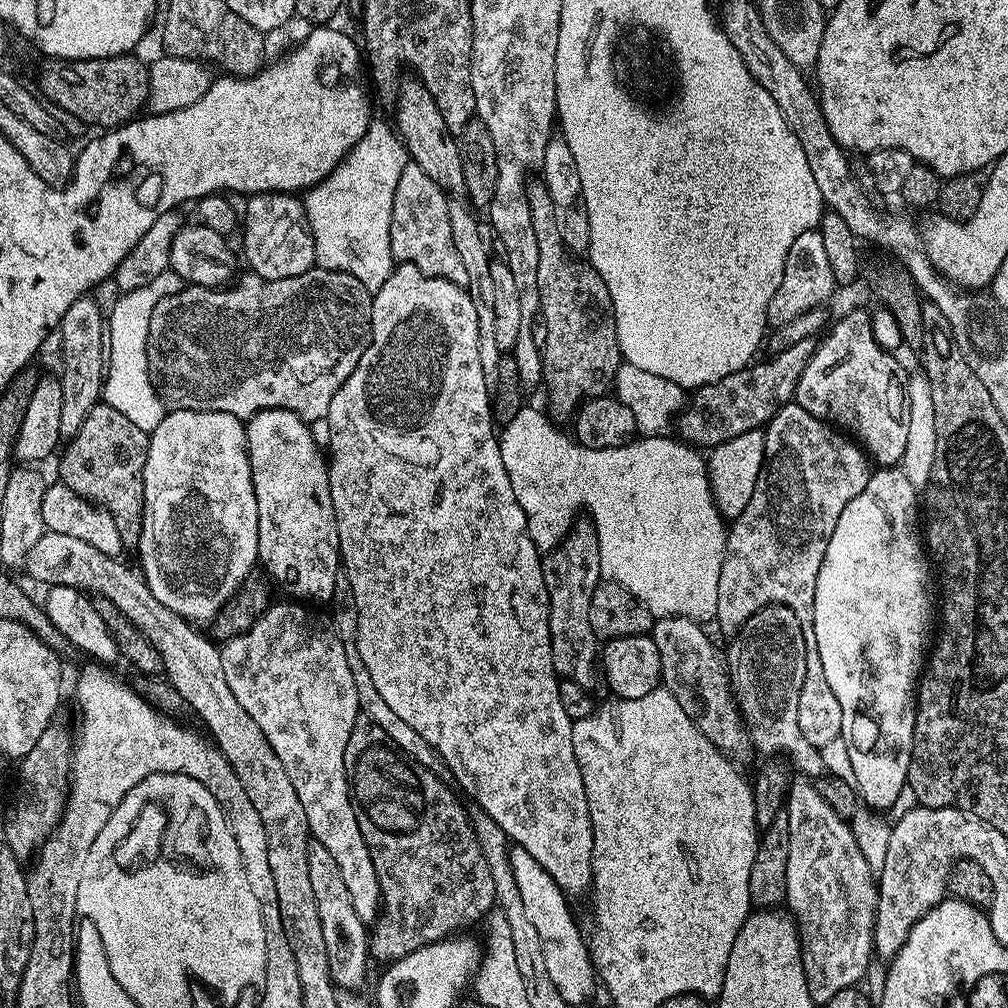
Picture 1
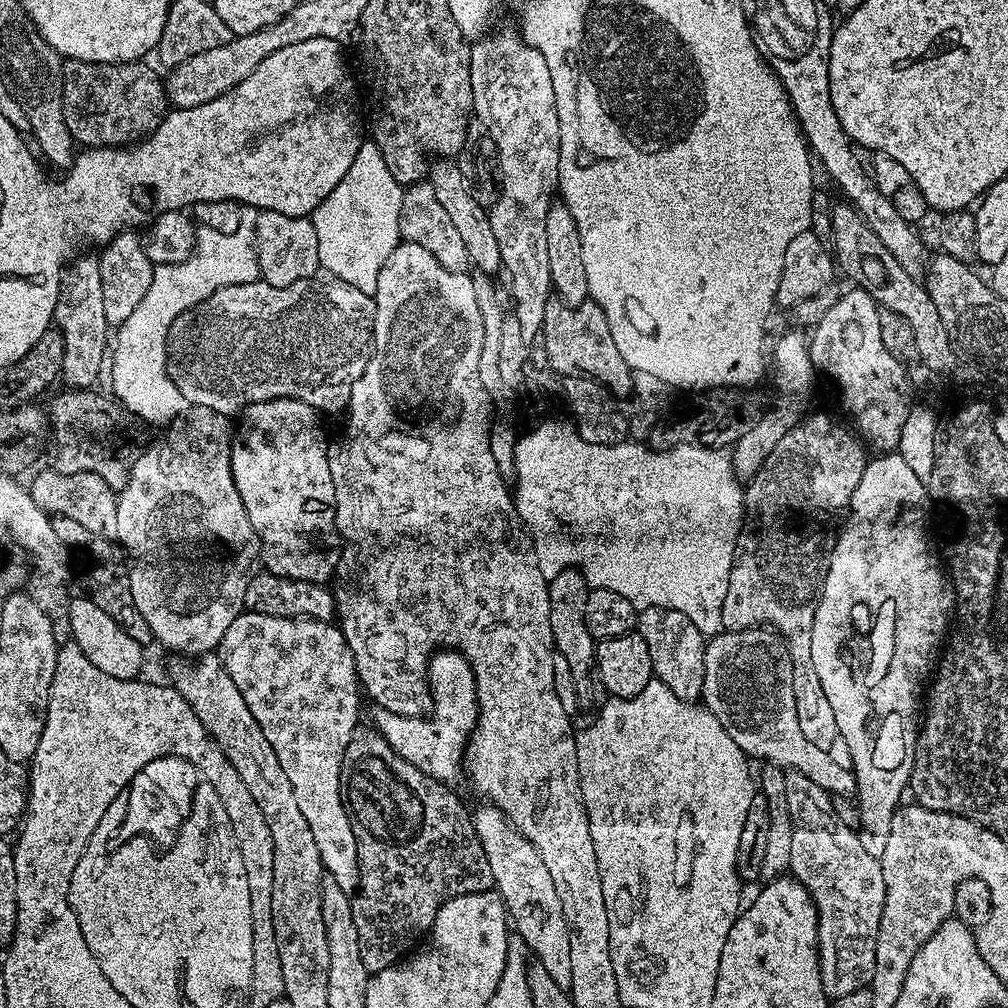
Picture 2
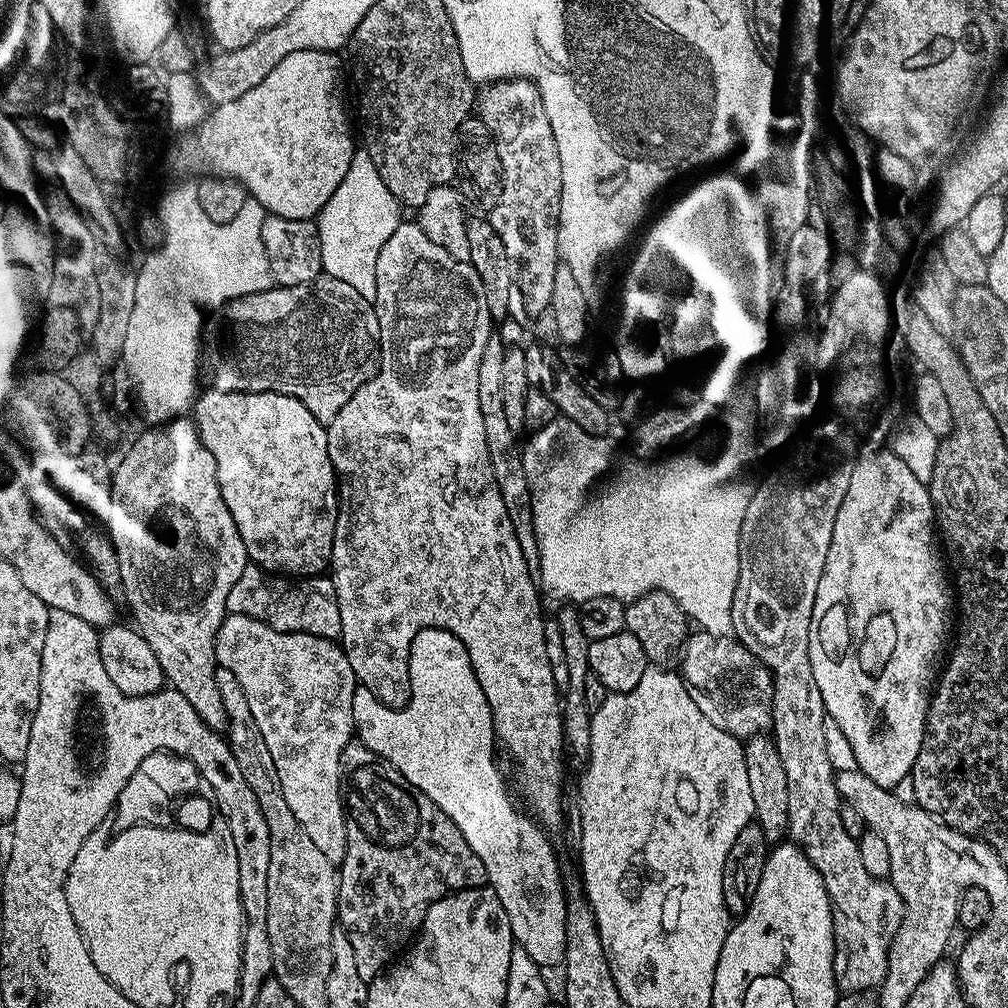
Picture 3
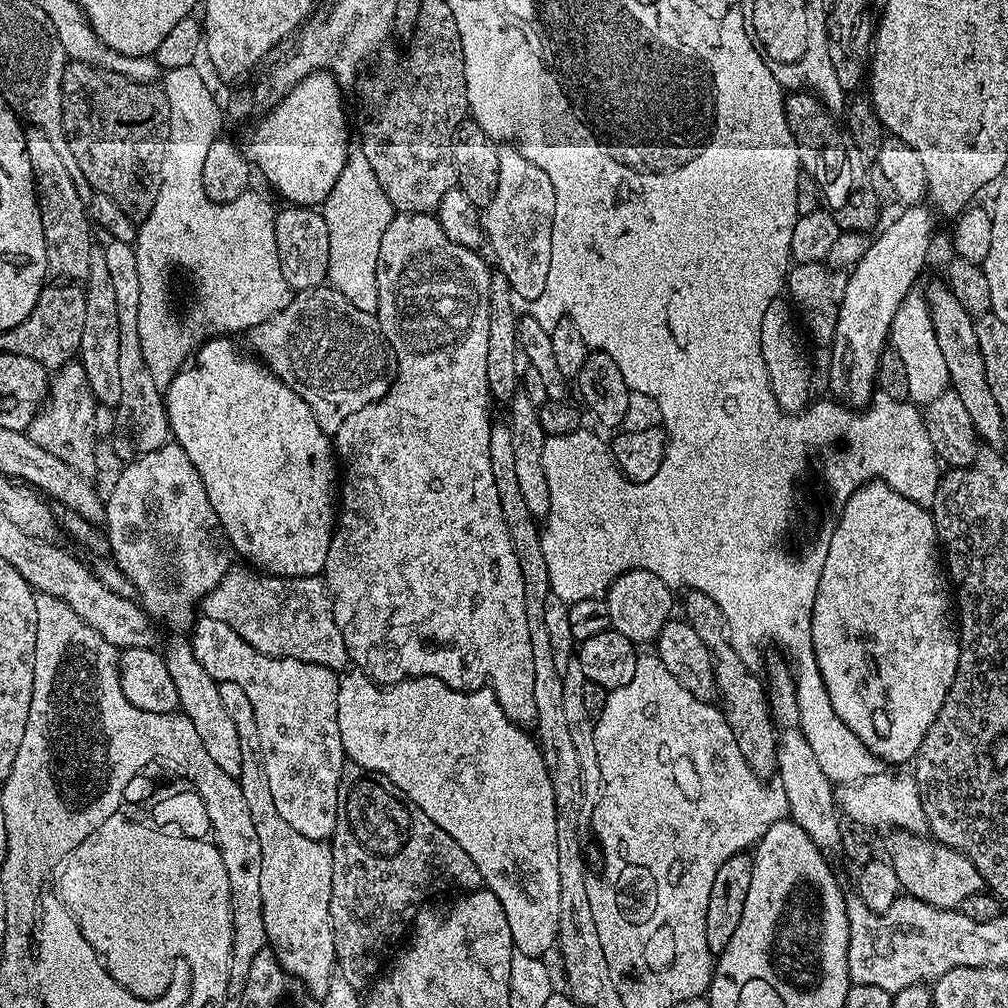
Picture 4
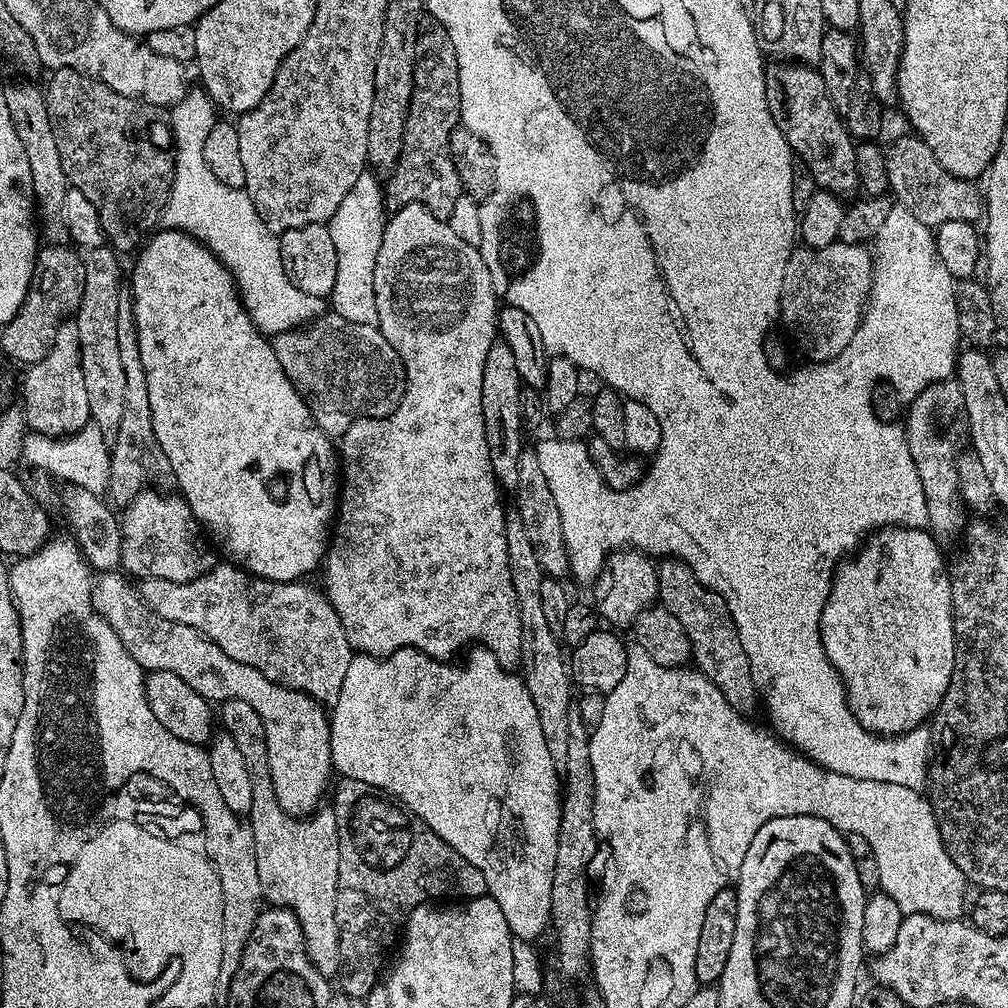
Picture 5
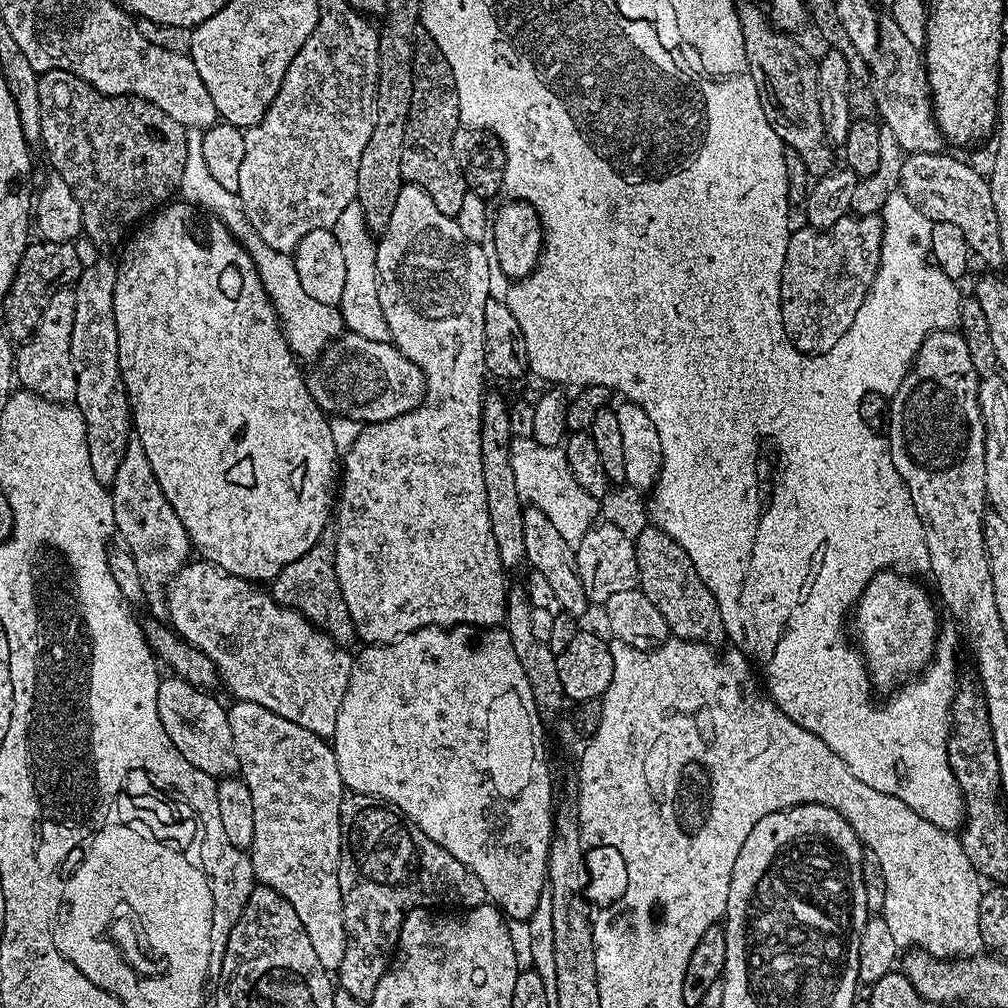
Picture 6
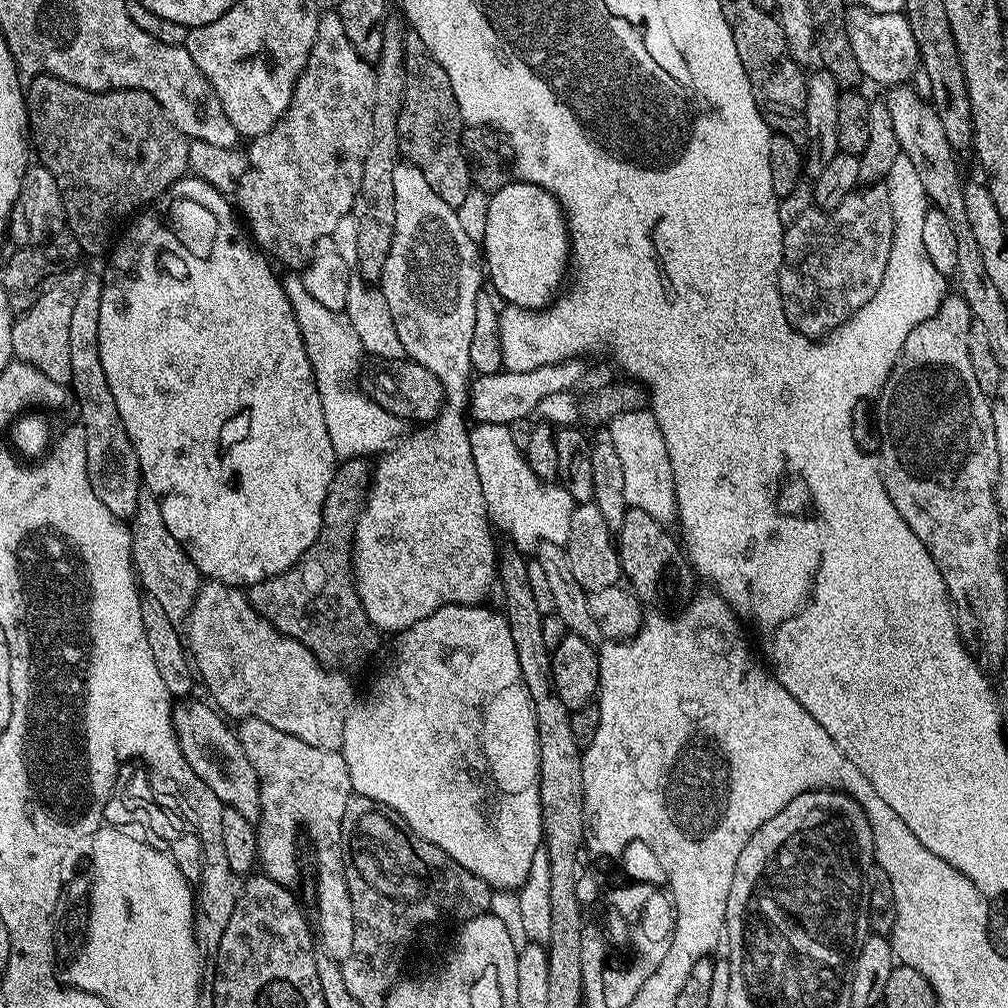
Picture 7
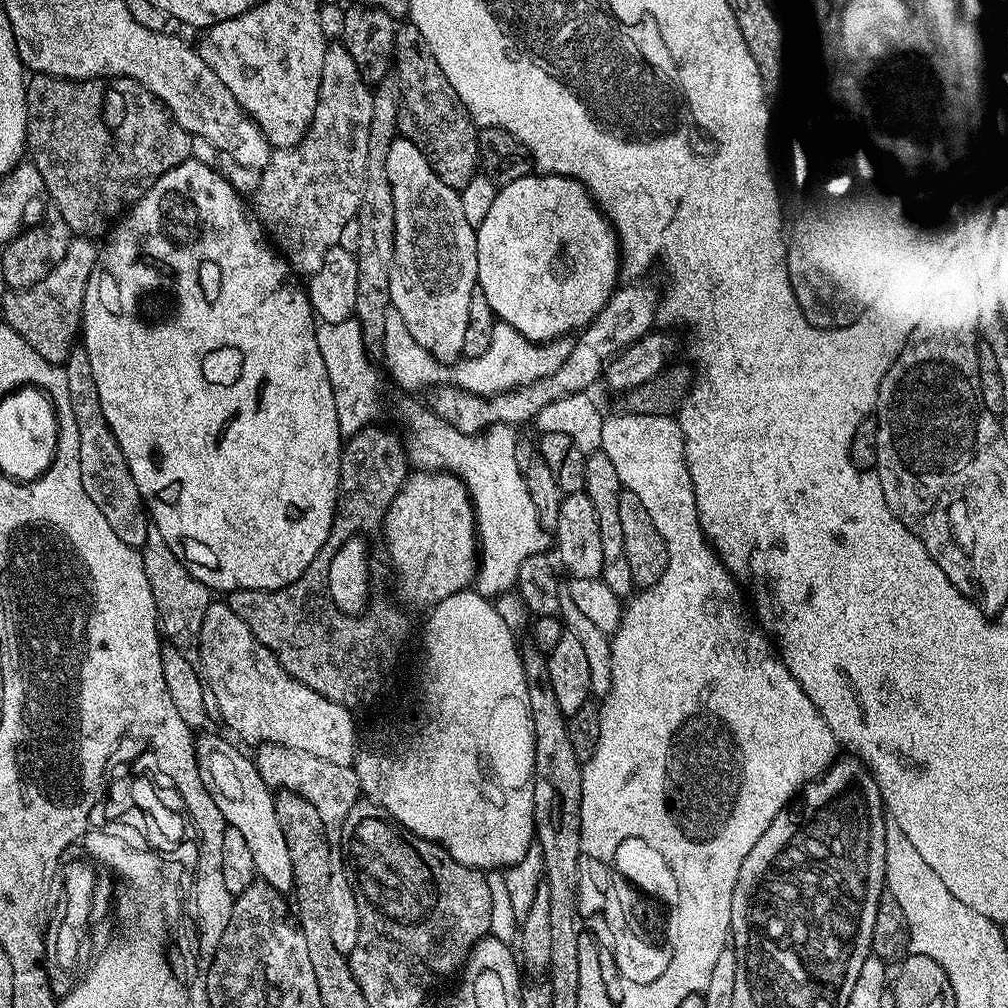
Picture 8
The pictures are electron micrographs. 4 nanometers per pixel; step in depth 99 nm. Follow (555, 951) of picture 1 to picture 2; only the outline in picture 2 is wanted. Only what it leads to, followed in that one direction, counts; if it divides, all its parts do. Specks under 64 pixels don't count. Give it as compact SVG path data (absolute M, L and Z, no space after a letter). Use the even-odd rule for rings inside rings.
M487 806L474 812L474 827L476 829L476 839L480 848L485 851L485 856L490 864L490 871L493 875L495 891L500 893L504 900L504 906L508 909L511 923L514 925L514 932L525 940L525 946L534 957L540 956L539 963L544 966L551 965L552 944L563 945L568 931L562 918L562 902L558 902L558 894L554 890L554 878L550 878L546 866L542 862L542 857L538 855L538 850L525 838L518 829L508 823L504 813L495 806Z

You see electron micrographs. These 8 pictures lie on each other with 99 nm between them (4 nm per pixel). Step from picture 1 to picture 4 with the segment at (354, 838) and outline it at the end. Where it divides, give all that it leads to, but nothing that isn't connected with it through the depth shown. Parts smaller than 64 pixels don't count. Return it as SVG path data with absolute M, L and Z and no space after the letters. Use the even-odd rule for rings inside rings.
M206 615L195 621L192 634L192 652L202 670L220 684L234 682L242 686L250 706L254 706L274 810L298 834L327 841L340 813L338 786L346 763L338 730L340 676L326 666L262 654L230 626Z

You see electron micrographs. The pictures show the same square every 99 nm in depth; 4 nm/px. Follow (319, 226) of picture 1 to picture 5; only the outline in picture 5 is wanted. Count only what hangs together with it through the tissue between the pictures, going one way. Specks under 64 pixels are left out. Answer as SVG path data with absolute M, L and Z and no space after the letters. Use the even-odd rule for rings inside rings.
M366 170L350 186L350 194L342 198L338 210L326 227L334 238L334 254L338 254L338 275L334 277L334 290L330 297L331 311L337 312L346 322L376 324L378 302L374 298L374 262L378 258L378 246L382 246L382 234L386 223L385 189Z

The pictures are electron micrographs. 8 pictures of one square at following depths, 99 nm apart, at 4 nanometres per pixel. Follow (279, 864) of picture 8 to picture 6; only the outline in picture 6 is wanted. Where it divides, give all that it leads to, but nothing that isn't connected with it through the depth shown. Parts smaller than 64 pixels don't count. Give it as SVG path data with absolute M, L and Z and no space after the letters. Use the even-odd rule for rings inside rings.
M165 675L158 686L158 718L162 718L162 727L170 734L170 742L178 746L178 754L186 762L211 776L232 778L237 775L240 759L230 734L228 709L212 695L211 691L196 688L180 676Z

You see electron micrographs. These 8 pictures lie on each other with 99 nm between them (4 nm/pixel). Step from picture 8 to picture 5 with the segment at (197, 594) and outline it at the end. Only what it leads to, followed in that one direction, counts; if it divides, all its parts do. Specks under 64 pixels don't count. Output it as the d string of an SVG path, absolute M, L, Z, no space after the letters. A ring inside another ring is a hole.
M121 291L118 298L118 358L122 361L122 371L126 373L126 403L122 410L122 422L118 426L118 434L110 441L110 478L107 495L111 503L126 506L137 494L145 491L155 480L160 480L172 467L162 454L162 446L158 446L158 438L154 434L154 418L150 410L150 386L147 385L146 370L142 366L142 358L138 354L138 334L134 322L134 306L131 291Z

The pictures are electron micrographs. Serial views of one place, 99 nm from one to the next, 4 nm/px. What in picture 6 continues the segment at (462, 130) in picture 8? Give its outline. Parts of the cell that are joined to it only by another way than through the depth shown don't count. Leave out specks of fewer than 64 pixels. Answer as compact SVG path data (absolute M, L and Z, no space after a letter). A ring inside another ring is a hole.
M421 31L416 37L416 59L412 65L414 94L400 159L402 178L405 182L426 190L426 194L434 198L434 206L438 206L442 214L455 218L462 207L462 198L466 198L469 191L452 149L454 130L462 127L454 74L450 70L450 62L446 62L442 50L438 50L434 38L430 38L426 31Z

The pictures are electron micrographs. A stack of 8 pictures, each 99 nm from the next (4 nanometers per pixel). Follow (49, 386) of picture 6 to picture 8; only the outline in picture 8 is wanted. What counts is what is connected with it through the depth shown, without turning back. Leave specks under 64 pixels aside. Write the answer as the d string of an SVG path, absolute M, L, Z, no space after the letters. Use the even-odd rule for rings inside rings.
M69 246L66 254L29 288L8 290L2 299L3 323L13 328L46 362L60 366L67 361L78 340L80 307L97 249Z

